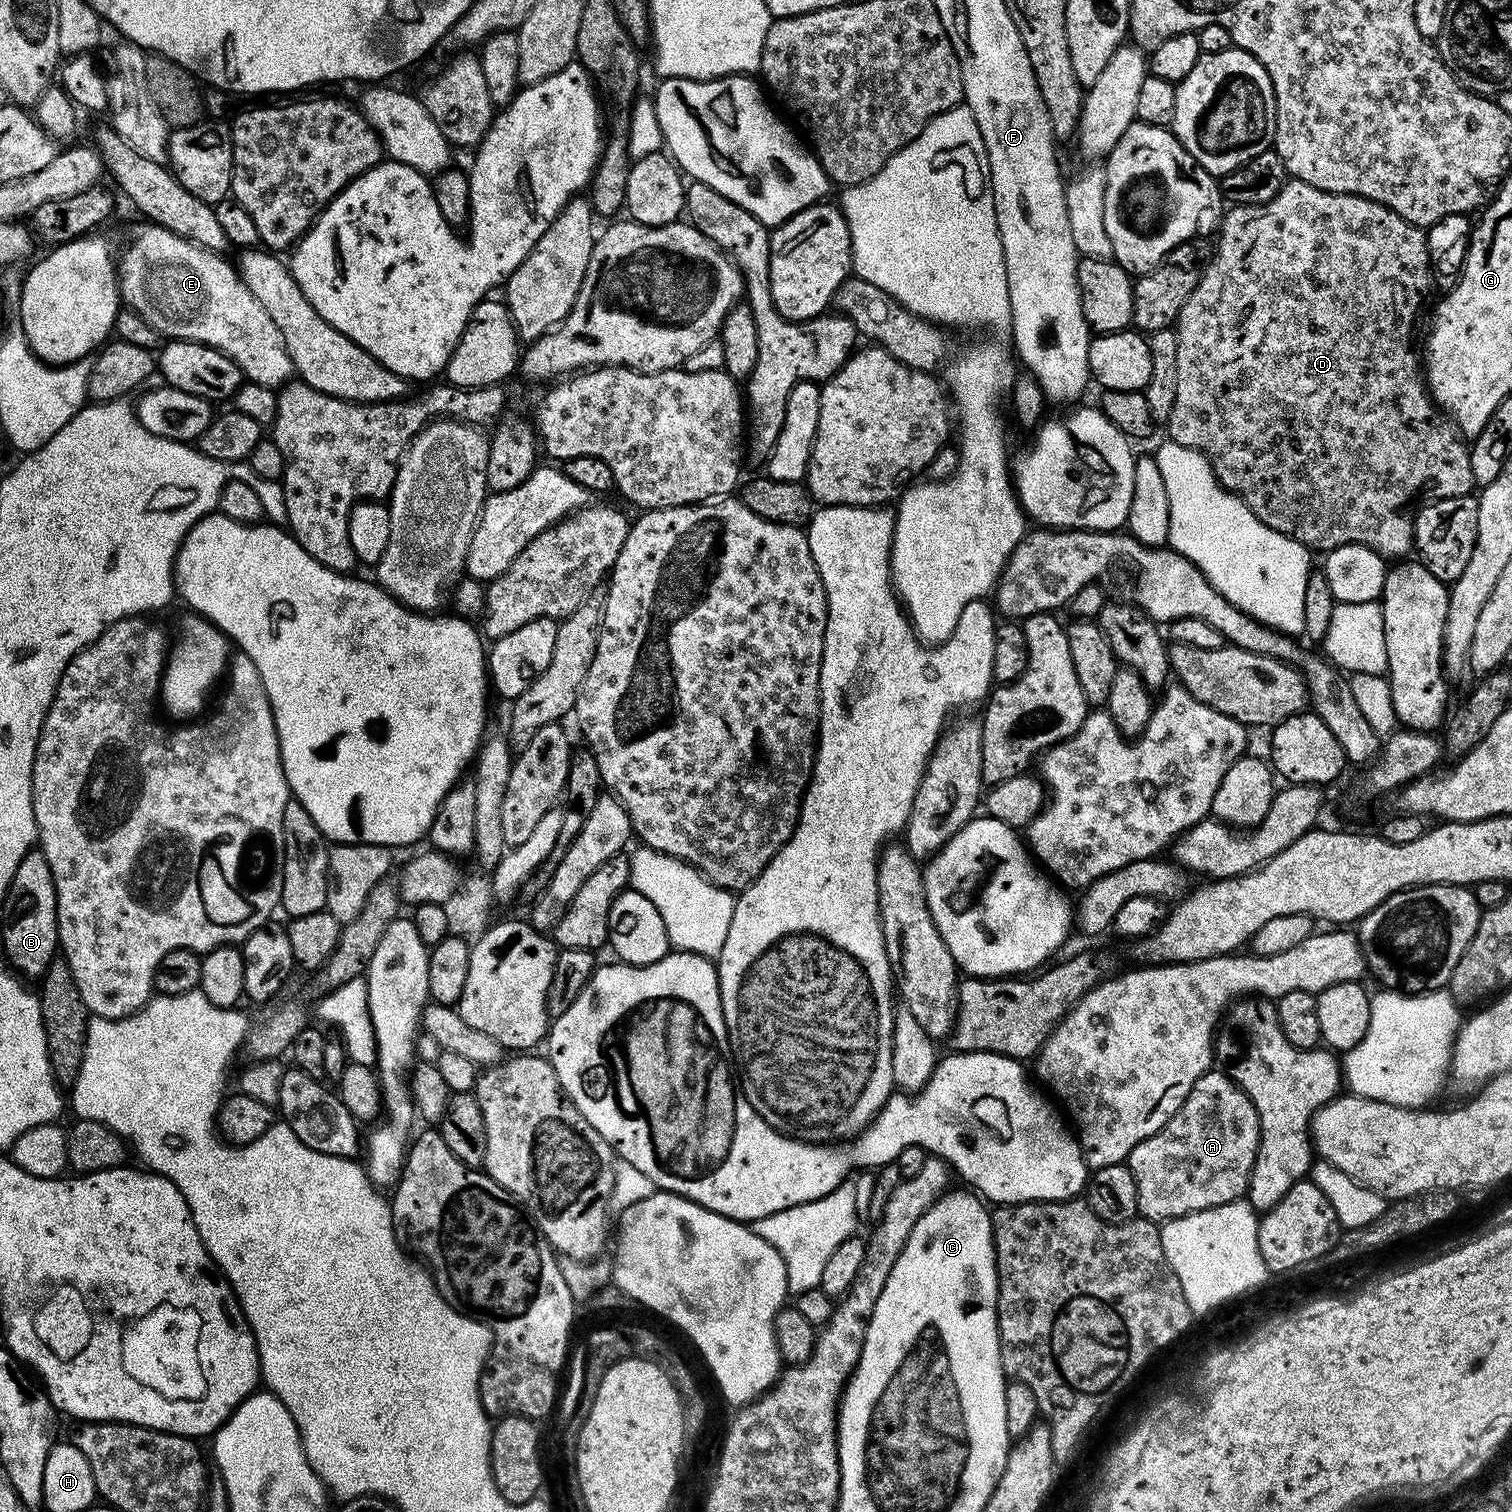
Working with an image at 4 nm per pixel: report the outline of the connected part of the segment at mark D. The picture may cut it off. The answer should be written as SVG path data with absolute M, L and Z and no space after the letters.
M1295 178L1285 182L1270 202L1237 204L1227 210L1220 224L1216 257L1202 268L1194 294L1186 298L1186 306L1182 306L1174 325L1178 338L1178 394L1166 425L1167 439L1208 457L1221 488L1235 492L1266 526L1305 544L1309 550L1327 554L1338 546L1365 544L1385 558L1407 557L1407 552L1411 553L1414 548L1414 520L1404 511L1415 502L1419 492L1429 492L1432 500L1471 496L1474 492L1469 445L1457 432L1455 424L1432 403L1422 379L1418 352L1416 356L1412 349L1412 327L1416 324L1420 303L1428 287L1434 284L1425 229L1406 222L1406 218L1394 214L1394 210L1384 204L1361 196L1318 190Z

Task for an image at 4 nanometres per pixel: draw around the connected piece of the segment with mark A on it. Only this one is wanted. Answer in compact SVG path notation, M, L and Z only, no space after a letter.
M1209 1070L1206 1074L1202 1074L1202 1078L1198 1078L1198 1082L1194 1082L1194 1086L1190 1090L1186 1102L1182 1102L1182 1106L1174 1114L1174 1118L1170 1118L1170 1122L1166 1122L1166 1126L1162 1126L1162 1130L1158 1130L1153 1136L1146 1138L1142 1142L1138 1142L1138 1146L1134 1146L1134 1150L1128 1155L1126 1163L1130 1171L1134 1174L1134 1182L1138 1186L1139 1215L1146 1220L1163 1222L1173 1220L1174 1218L1189 1216L1190 1214L1201 1212L1207 1208L1222 1206L1223 1204L1229 1204L1230 1202L1241 1199L1248 1191L1248 1179L1250 1178L1252 1167L1256 1161L1256 1151L1259 1145L1260 1119L1258 1118L1256 1107L1251 1098L1232 1081L1232 1077L1227 1071Z

